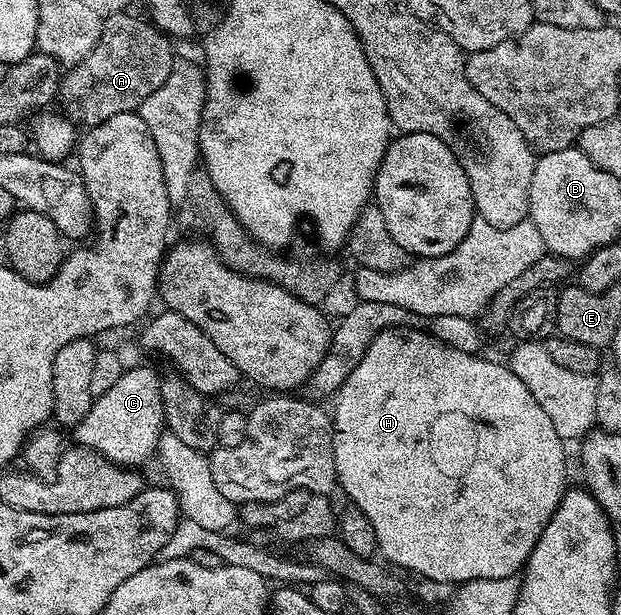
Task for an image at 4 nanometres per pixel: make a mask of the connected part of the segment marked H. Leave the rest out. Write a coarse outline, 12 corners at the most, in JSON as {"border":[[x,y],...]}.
{"border":[[382,331],[338,485],[428,581],[517,576],[565,442],[507,364]]}

